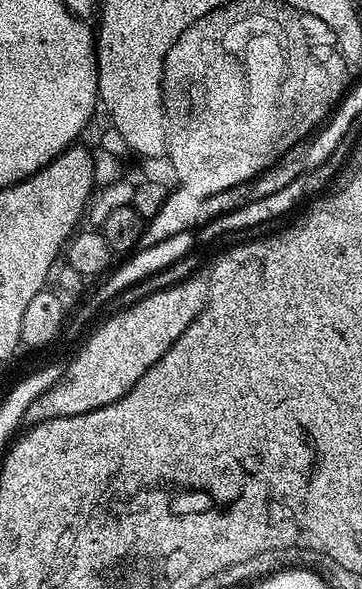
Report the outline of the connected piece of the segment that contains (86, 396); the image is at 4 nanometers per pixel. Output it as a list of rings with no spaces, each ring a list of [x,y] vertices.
[[[192,277],[185,278],[184,283],[175,283],[164,291],[155,291],[144,299],[128,302],[125,309],[108,314],[108,319],[92,333],[87,344],[71,359],[71,364],[62,368],[59,380],[29,409],[25,409],[23,423],[27,427],[36,427],[57,417],[77,417],[93,409],[101,409],[117,401],[173,345],[175,337],[183,328],[191,324],[191,315],[199,309],[196,297],[196,282]]]

